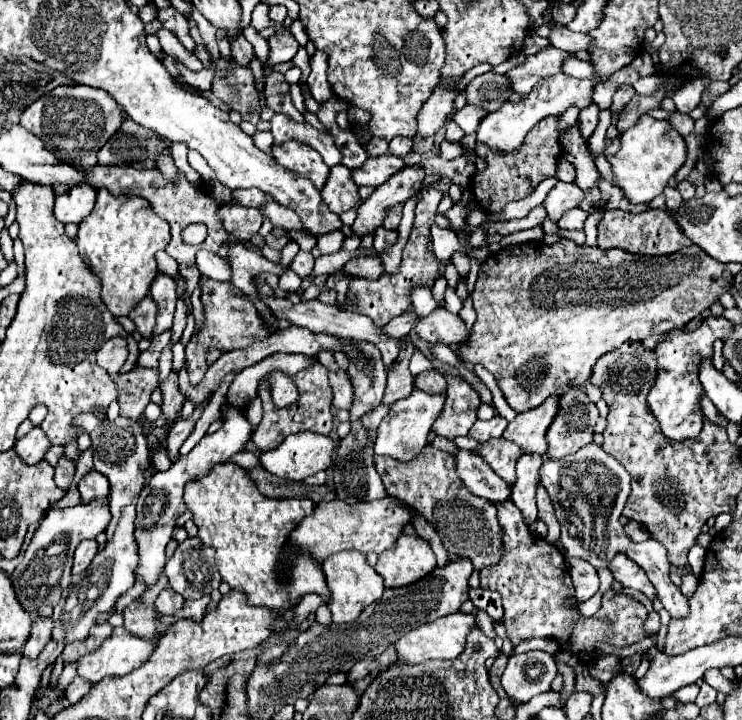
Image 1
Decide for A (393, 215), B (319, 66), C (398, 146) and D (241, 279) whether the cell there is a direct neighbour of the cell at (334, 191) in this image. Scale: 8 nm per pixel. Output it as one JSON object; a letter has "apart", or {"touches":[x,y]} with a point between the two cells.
{"A":"apart","B":"apart","C":"apart","D":"apart"}

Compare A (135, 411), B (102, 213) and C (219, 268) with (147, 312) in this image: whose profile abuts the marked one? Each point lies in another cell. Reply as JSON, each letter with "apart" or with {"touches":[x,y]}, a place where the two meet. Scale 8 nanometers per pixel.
{"A":"apart","B":{"touches":[137,303]},"C":"apart"}

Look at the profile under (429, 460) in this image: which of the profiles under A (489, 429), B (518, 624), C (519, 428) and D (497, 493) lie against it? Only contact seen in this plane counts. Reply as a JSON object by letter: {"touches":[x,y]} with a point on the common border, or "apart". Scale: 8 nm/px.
{"A":"apart","B":{"touches":[501,539]},"C":"apart","D":{"touches":[465,484]}}

